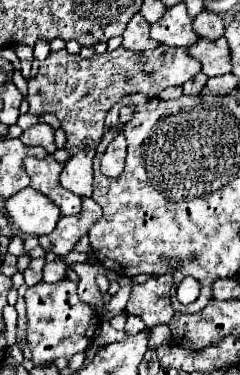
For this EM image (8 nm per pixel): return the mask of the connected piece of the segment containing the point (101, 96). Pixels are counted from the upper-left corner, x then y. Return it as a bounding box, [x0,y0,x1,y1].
[28,45,202,155]

